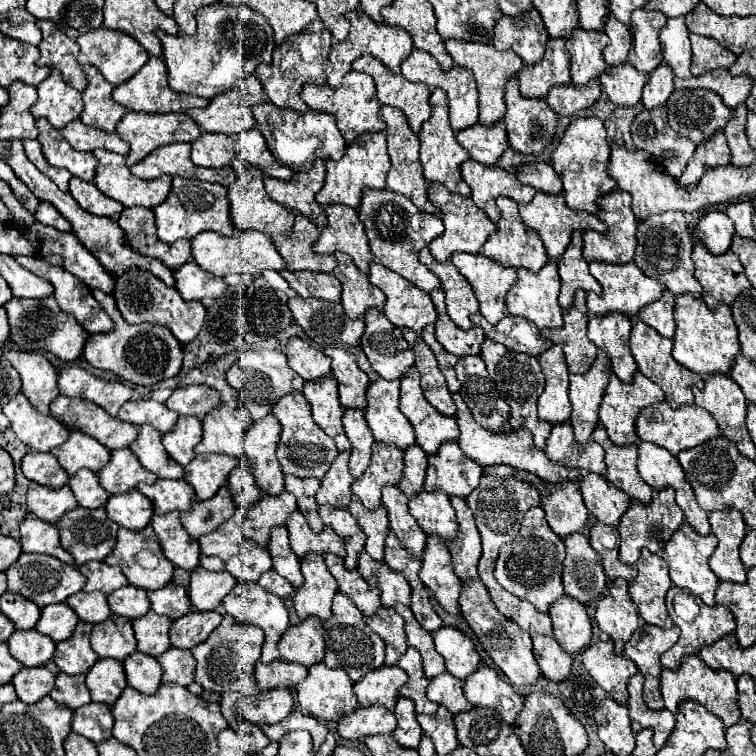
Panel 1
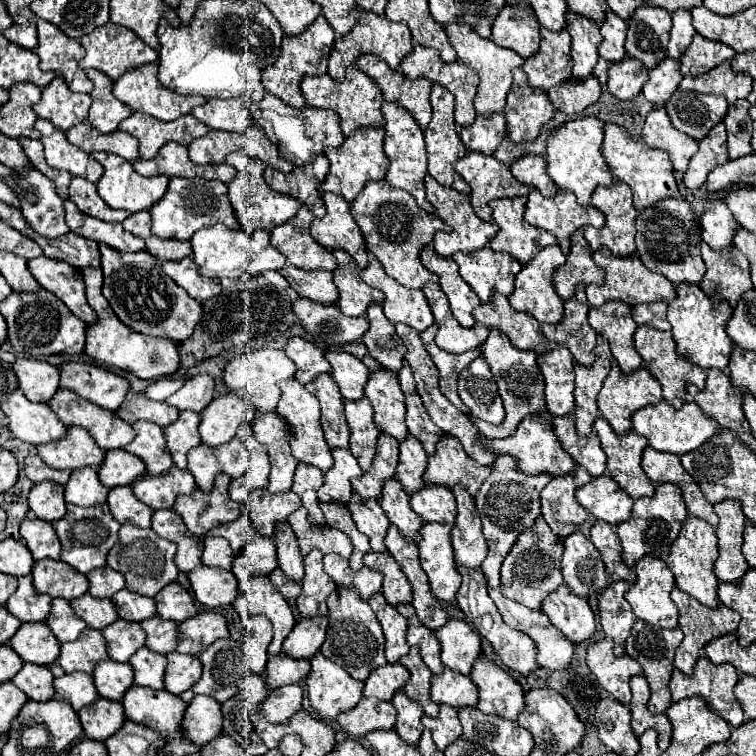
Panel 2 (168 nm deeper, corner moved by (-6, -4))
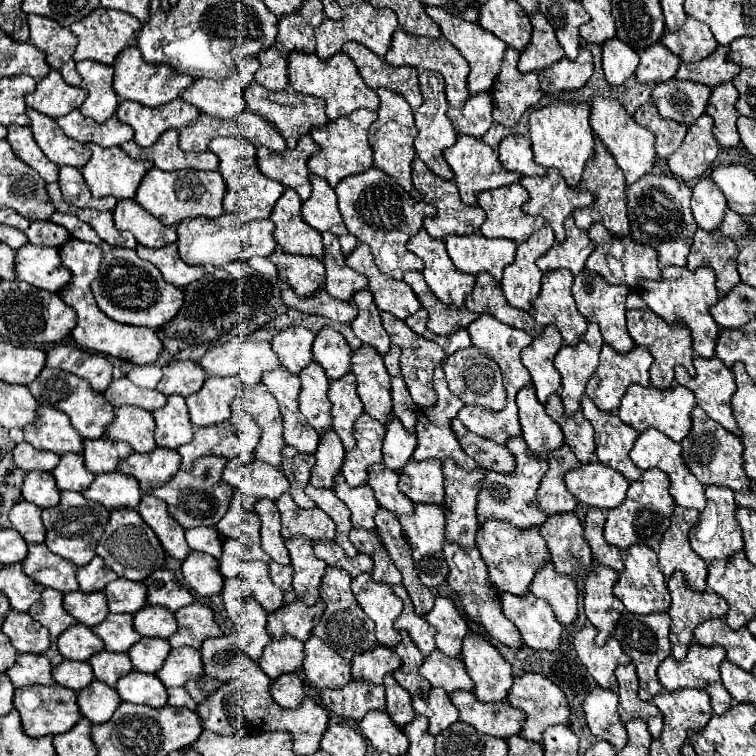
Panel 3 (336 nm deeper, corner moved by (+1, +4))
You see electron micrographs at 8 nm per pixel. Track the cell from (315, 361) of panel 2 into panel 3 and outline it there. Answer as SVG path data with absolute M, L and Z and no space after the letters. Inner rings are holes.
M287 327L273 337L271 345L273 351L279 355L281 365L287 371L299 375L313 361L313 353L311 353L313 339L315 333L305 327Z

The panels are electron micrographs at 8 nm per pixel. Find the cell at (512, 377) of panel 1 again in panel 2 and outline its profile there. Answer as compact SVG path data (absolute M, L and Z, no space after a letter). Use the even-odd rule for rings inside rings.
M492 329L486 343L482 345L482 357L490 365L494 379L500 387L500 397L506 407L506 419L502 425L493 425L481 419L469 416L482 435L494 437L494 439L504 439L514 435L518 423L528 417L528 415L542 415L546 413L546 403L544 403L544 375L536 363L536 353L534 351L520 351L508 343L508 337L500 333L498 329Z

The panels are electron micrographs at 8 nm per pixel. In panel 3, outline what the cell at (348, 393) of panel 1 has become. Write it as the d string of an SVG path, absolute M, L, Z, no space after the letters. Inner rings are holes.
M323 327L317 333L311 351L313 351L313 359L323 365L329 379L341 379L351 367L349 359L353 351L347 345L345 337L331 327Z

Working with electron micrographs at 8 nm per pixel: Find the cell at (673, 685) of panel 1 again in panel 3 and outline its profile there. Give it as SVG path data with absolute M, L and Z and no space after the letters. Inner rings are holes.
M697 641L691 643L689 647L689 653L683 661L677 661L673 659L673 655L665 657L663 663L659 665L657 669L657 675L659 675L659 681L663 683L663 687L667 691L675 691L675 689L683 689L683 687L695 687L695 689L705 689L709 695L711 695L711 707L715 713L723 715L729 707L731 707L731 695L729 691L723 687L723 681L721 681L721 675L719 675L719 665L721 661L725 659L725 651L721 645L711 645L711 647L703 647L699 645Z

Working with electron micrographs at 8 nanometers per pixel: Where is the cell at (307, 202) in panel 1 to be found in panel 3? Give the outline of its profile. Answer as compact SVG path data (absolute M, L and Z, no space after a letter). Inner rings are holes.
M303 135L295 149L285 149L281 153L269 151L267 147L257 149L257 165L263 175L279 181L285 187L291 187L305 201L311 195L307 159L319 151L319 145L311 135Z

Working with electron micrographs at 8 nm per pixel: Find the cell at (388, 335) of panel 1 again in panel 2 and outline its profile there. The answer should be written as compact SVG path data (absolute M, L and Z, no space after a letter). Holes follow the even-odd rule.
M376 303L370 305L368 311L366 311L366 317L368 317L370 327L368 327L368 331L364 333L362 343L368 347L368 353L370 353L382 367L386 367L388 371L398 373L398 371L402 369L402 361L404 361L404 355L406 355L406 345L404 345L402 339L398 337L396 327L386 319L386 315L384 315L384 311L382 311L382 305L376 305Z

